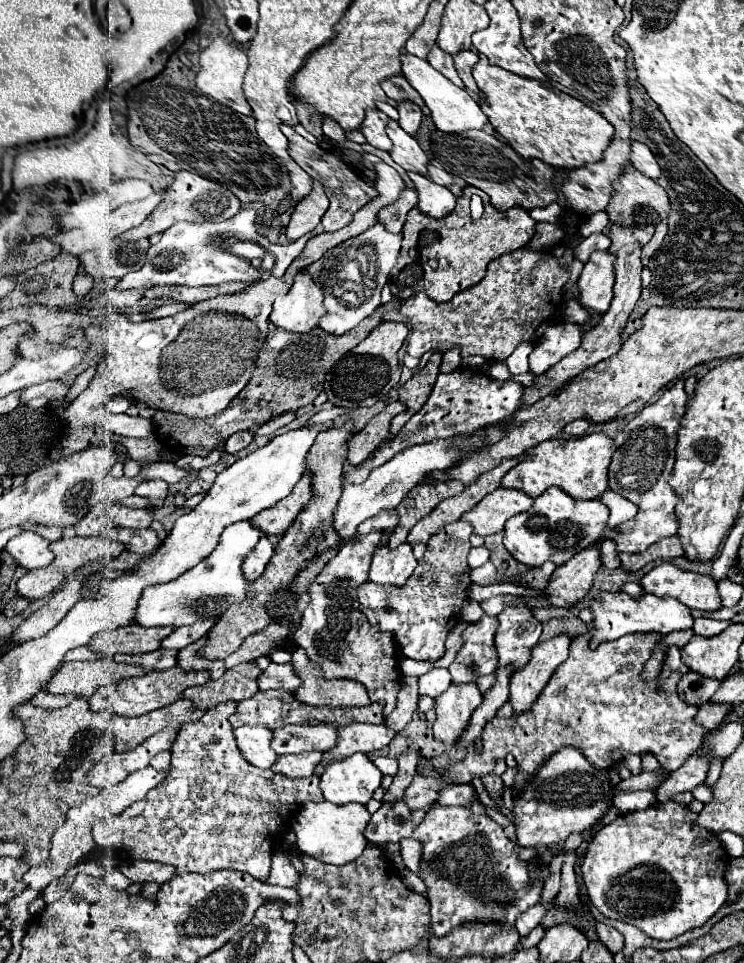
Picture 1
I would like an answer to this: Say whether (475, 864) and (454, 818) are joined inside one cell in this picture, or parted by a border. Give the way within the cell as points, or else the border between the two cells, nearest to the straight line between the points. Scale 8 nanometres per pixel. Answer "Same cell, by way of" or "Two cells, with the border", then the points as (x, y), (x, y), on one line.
Same cell, by way of (471, 839)

